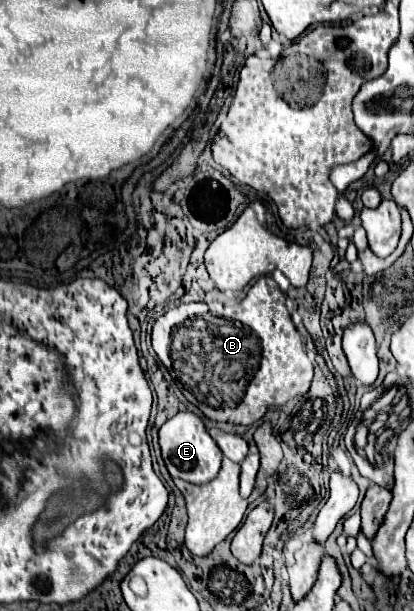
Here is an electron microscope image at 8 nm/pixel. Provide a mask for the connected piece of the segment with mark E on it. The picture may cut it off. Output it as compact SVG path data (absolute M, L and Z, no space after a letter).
M188 410L178 412L166 424L162 424L160 448L162 448L164 464L172 478L182 478L192 484L206 484L212 478L216 478L216 474L220 470L222 452L218 450L218 444L210 438L208 430L204 428L202 418L196 416L194 412L188 412Z

